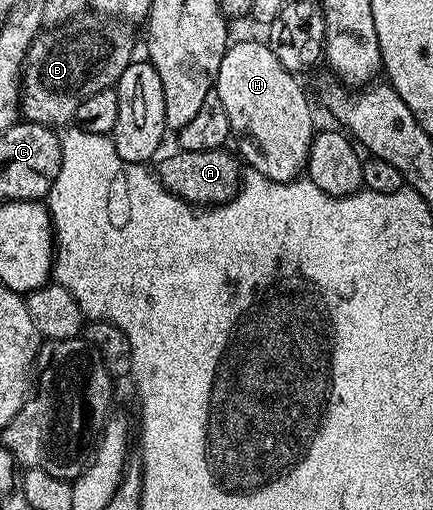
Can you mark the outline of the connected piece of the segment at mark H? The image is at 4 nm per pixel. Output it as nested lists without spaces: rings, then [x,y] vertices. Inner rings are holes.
[[[234,40],[223,55],[223,63],[219,63],[219,75],[215,92],[223,99],[223,107],[227,111],[229,132],[232,140],[237,140],[236,152],[243,158],[248,168],[259,171],[272,181],[295,181],[302,176],[309,147],[313,142],[315,126],[313,126],[313,109],[309,106],[309,97],[300,85],[298,78],[275,55],[271,55],[268,44],[261,41]]]

